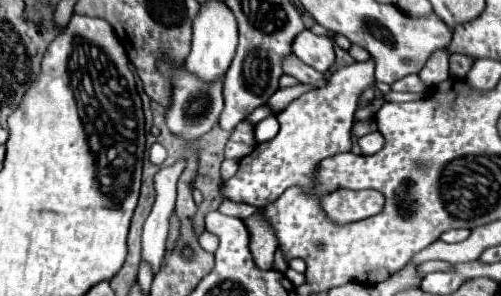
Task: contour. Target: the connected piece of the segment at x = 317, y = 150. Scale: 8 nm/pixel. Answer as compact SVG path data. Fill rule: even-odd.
M373 57L367 59L367 61L361 61L361 63L355 61L355 63L347 65L347 67L341 67L339 71L335 71L329 77L325 87L313 89L313 91L301 95L285 111L277 113L275 117L279 119L279 125L281 125L279 133L275 135L275 139L259 143L253 153L249 153L247 157L243 157L239 161L239 171L229 181L223 183L223 197L229 199L229 201L243 201L243 203L249 203L249 205L255 205L255 207L267 207L271 201L279 199L279 195L285 189L289 189L291 185L309 187L311 185L311 175L315 171L315 165L321 159L325 159L329 155L343 153L343 151L351 151L351 125L353 125L353 115L355 115L355 109L357 109L359 95L365 89L372 88L377 99L383 97L383 93L375 85L373 71L375 71L375 59Z

